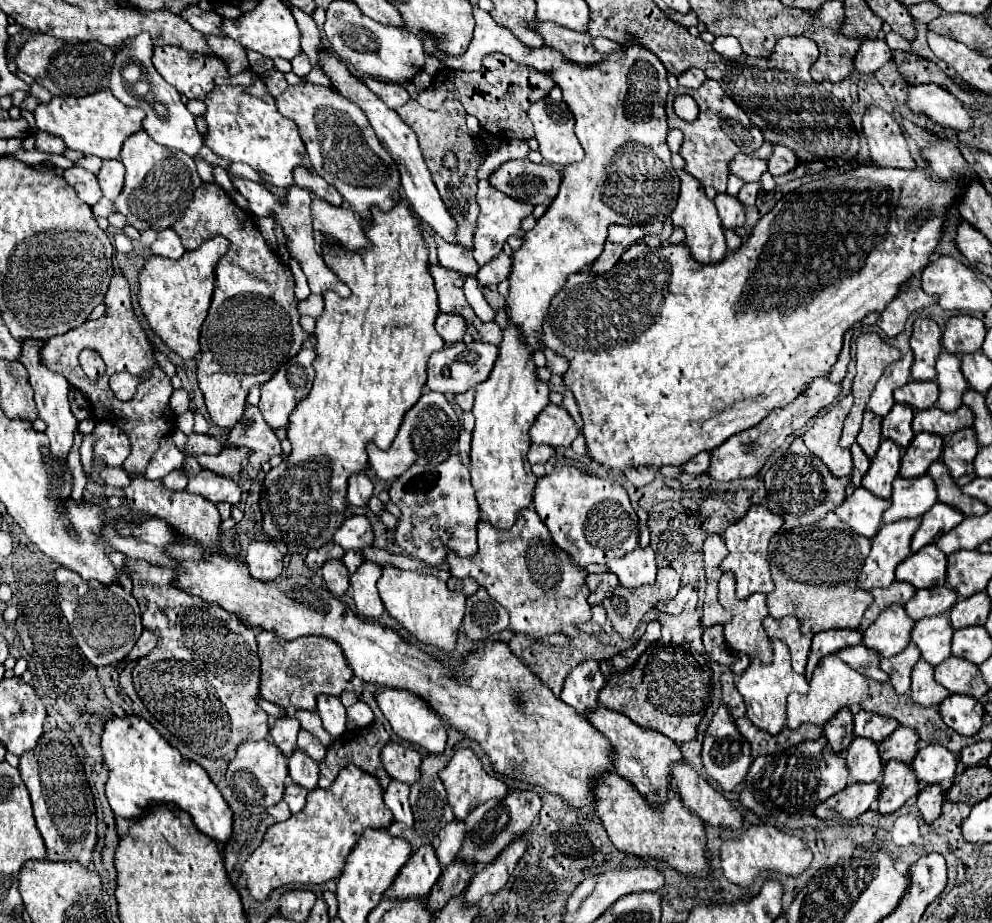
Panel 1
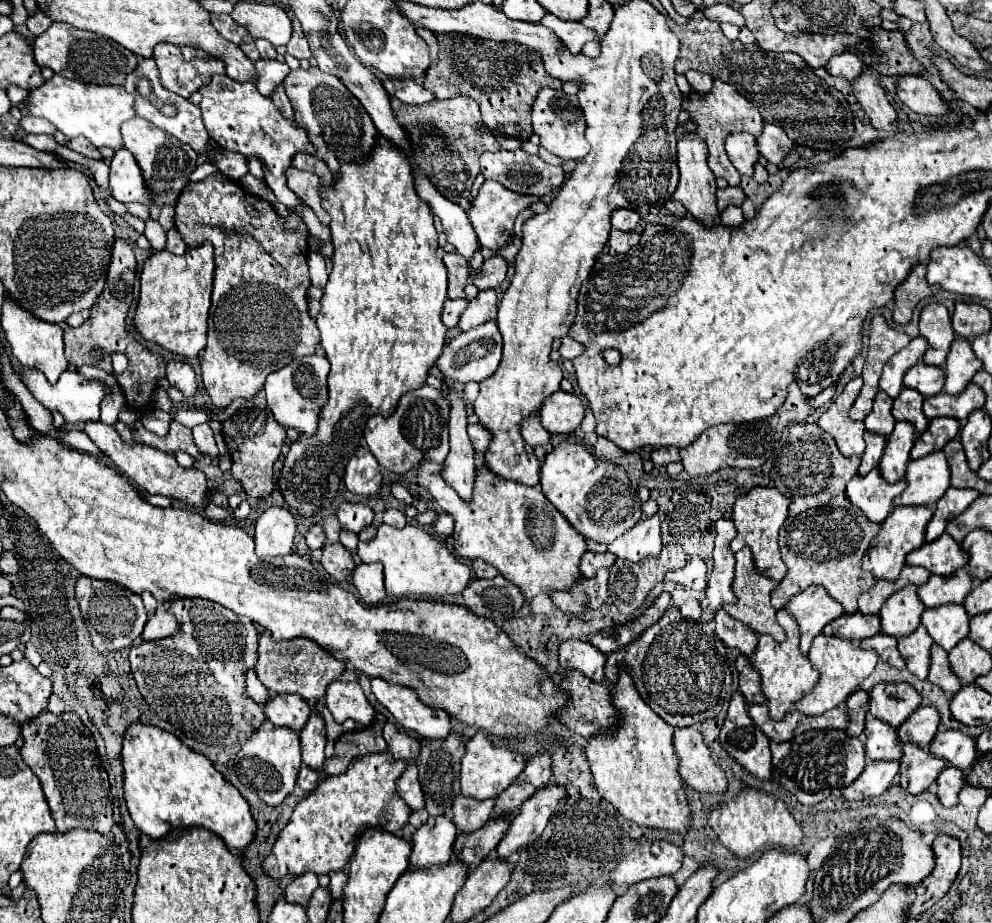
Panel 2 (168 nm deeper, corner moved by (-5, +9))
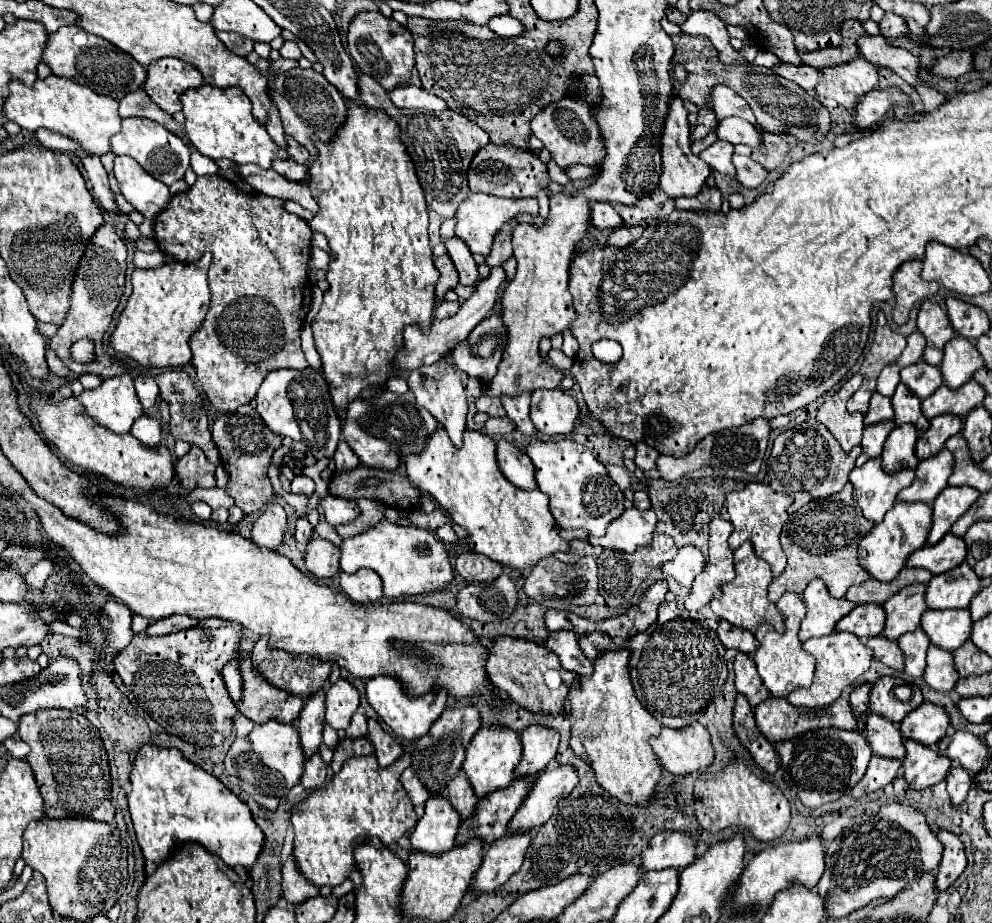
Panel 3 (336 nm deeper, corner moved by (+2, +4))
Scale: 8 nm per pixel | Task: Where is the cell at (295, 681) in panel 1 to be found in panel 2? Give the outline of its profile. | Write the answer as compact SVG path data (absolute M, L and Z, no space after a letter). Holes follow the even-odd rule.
M264 631L258 641L258 661L254 665L258 679L272 693L296 693L308 703L318 703L326 695L326 687L340 677L346 669L342 661L334 659L326 649L318 647L310 639L290 639L290 641L272 641L270 631Z

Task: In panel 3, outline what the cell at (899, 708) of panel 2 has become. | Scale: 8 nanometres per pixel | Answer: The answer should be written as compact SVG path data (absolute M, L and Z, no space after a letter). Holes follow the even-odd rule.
M879 678L873 688L871 688L871 694L869 694L869 710L871 714L879 714L883 718L889 718L891 722L901 722L911 710L915 710L921 702L923 702L923 696L921 696L921 690L919 688L913 688L913 696L909 702L899 702L893 694L895 686L901 686L903 680L901 678Z

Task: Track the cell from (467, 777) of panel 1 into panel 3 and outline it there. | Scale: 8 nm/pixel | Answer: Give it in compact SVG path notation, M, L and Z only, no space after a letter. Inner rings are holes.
M481 728L471 744L465 748L465 762L463 762L463 772L467 774L477 798L485 798L487 794L507 788L513 782L513 770L521 760L521 740L513 730L487 730Z

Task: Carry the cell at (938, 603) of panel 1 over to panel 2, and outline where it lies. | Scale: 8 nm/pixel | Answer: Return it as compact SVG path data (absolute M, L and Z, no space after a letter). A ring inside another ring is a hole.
M958 569L952 575L932 575L928 583L918 587L918 595L926 607L938 607L948 603L964 603L972 589L972 575L968 569Z

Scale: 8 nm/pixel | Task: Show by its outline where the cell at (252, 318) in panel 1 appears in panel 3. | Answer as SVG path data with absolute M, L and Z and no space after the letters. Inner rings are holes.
M215 174L199 176L187 192L175 194L155 218L155 240L165 254L171 254L180 262L198 260L207 250L213 254L209 268L211 304L201 328L191 336L191 362L203 394L219 412L235 412L241 404L249 404L271 370L307 366L299 334L311 306L311 286L307 278L311 228L297 214L285 212L283 200L245 192Z

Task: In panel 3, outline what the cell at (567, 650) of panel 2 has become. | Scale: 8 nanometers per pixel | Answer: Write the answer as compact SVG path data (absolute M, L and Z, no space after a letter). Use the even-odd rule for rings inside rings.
M555 632L545 642L545 648L549 648L551 652L557 654L563 668L573 670L581 676L591 676L593 674L593 664L581 652L577 640L579 638L573 632Z

